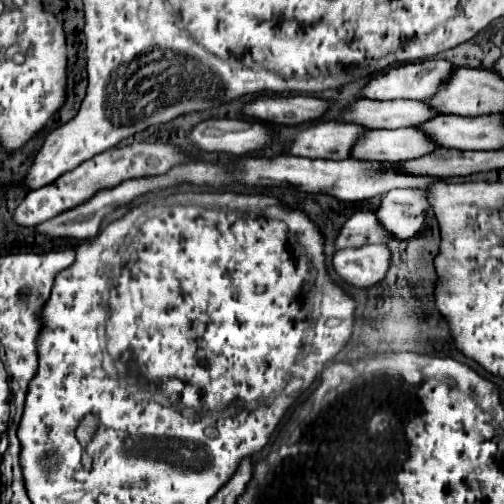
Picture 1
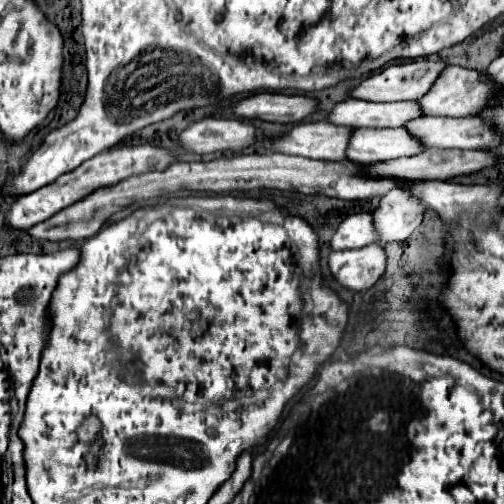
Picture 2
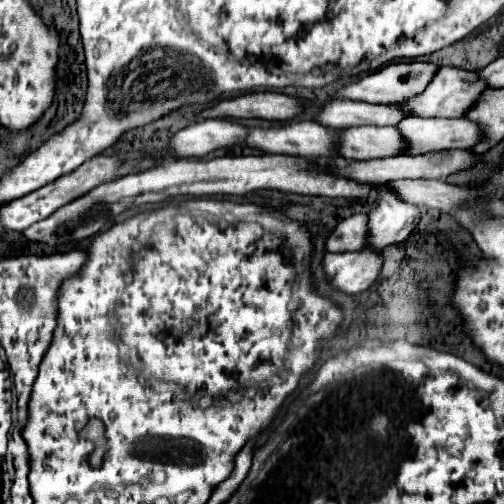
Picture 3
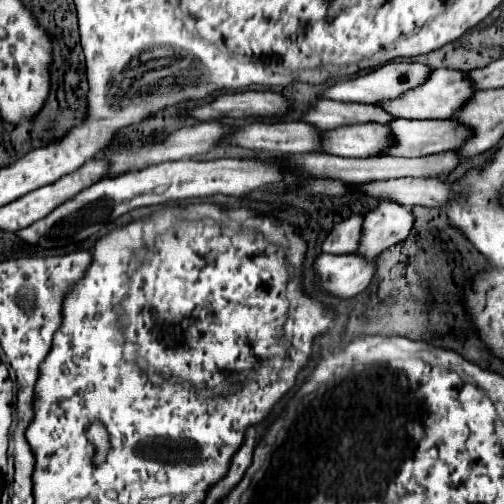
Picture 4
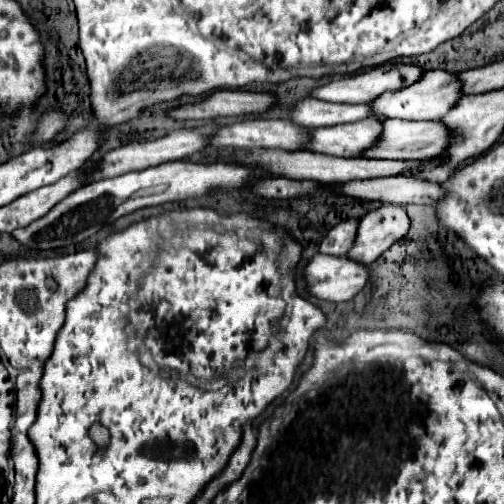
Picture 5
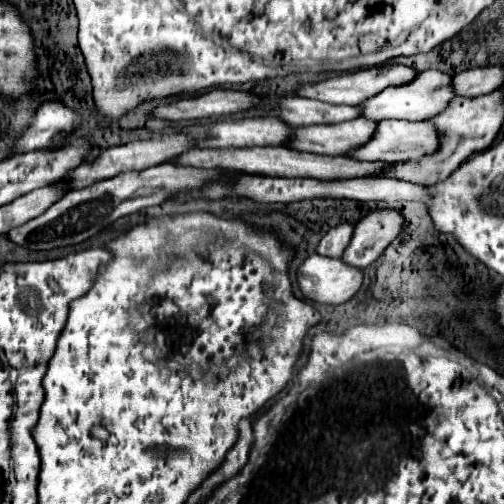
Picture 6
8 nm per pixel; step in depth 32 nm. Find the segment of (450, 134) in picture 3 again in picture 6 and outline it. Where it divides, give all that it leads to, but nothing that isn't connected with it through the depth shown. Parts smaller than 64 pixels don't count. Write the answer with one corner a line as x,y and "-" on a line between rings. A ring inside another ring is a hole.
382,120
372,134
372,138
364,144
360,150
346,152
346,158
354,160
376,160
376,162
394,162
394,160
406,160
406,158
418,158
428,152
434,152
438,146
438,132
428,122
406,122
406,120

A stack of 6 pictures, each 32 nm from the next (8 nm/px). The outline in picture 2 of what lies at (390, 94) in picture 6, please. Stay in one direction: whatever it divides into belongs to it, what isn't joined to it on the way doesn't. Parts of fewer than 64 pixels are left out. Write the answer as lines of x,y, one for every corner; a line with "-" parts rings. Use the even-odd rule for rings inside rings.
446,66
444,72
436,78
434,86
420,100
416,100
416,104
420,106
424,116
452,116
452,118
472,116
488,104
488,98
494,92
500,92
500,90
502,88
492,84
484,72
476,72
460,66

